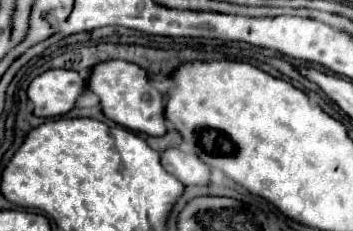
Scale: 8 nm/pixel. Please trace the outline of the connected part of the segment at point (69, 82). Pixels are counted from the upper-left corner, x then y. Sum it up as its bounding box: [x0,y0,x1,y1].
[27,69,85,117]

